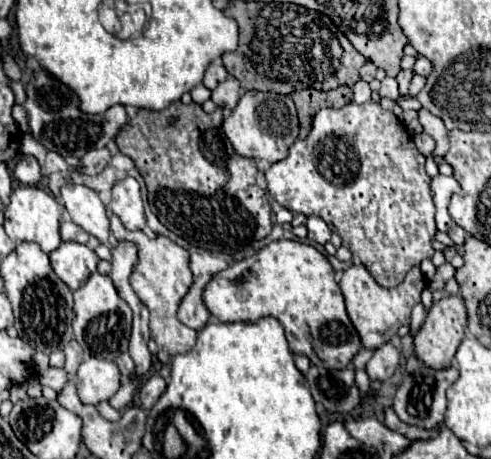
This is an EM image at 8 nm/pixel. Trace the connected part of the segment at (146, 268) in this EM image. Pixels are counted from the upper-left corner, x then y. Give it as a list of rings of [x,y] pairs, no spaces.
[[[109,213],[109,219],[111,219],[111,231],[115,233],[117,241],[119,241],[119,237],[127,237],[139,245],[139,265],[135,265],[135,273],[131,275],[131,287],[137,293],[137,297],[151,311],[149,327],[151,327],[151,337],[159,345],[157,357],[161,363],[169,363],[173,355],[187,353],[187,349],[191,349],[191,345],[195,345],[195,337],[197,337],[195,329],[189,329],[187,325],[183,325],[177,319],[179,303],[187,295],[187,291],[193,283],[193,275],[189,269],[189,253],[163,235],[149,239],[143,231],[127,231],[121,225],[121,221],[117,219],[117,215],[113,215],[113,213]]]

